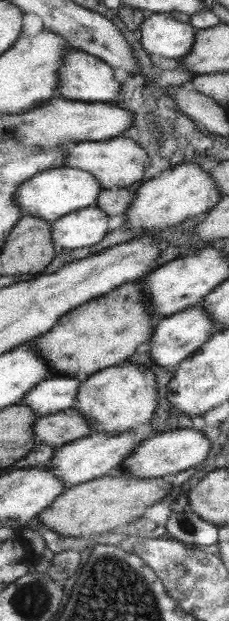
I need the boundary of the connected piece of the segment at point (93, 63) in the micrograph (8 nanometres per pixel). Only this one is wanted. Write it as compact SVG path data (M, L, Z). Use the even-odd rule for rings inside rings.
M71 47L64 52L64 60L59 69L59 80L56 84L57 96L64 99L85 103L110 103L119 94L122 85L114 80L113 68L103 60L84 51Z

